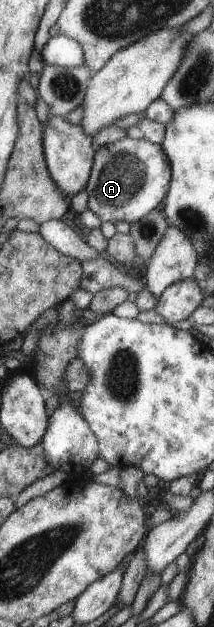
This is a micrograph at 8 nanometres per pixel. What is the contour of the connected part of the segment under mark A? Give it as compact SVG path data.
M124 136L116 143L96 149L92 173L85 185L88 192L87 207L98 215L102 223L140 222L165 201L171 181L169 156L165 154L160 144Z

